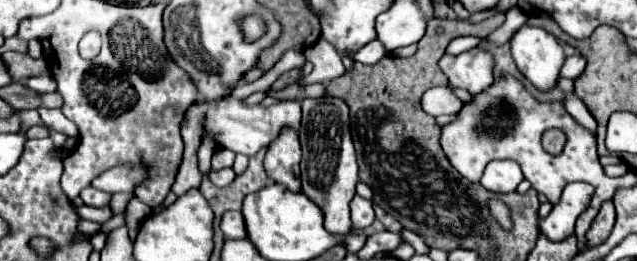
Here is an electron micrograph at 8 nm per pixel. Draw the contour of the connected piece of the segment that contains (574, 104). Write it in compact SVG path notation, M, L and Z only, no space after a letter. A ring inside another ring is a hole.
M568 97L568 99L564 101L564 107L566 107L566 111L568 111L582 127L586 127L588 131L596 133L596 119L590 115L590 111L586 109L586 105L584 105L578 97Z

